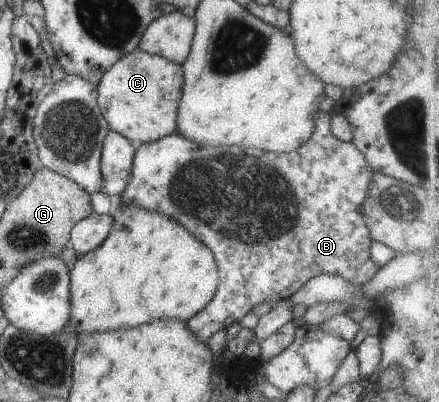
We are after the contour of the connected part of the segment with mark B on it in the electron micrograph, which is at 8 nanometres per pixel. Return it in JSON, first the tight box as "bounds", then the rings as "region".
{"bounds":[115,111,377,343],"region":[[[317,111],[314,114],[314,127],[311,136],[301,144],[297,150],[287,152],[287,154],[279,154],[279,152],[259,152],[259,150],[251,150],[249,147],[241,146],[225,146],[219,145],[210,147],[207,145],[200,145],[199,143],[187,140],[181,133],[173,131],[171,134],[165,135],[162,139],[156,140],[152,143],[143,143],[135,146],[132,158],[132,171],[130,174],[127,186],[122,190],[122,193],[115,199],[115,201],[136,204],[141,208],[160,212],[167,215],[180,225],[183,225],[191,234],[195,234],[197,240],[201,240],[201,244],[205,244],[211,252],[216,262],[218,270],[218,285],[213,298],[196,312],[190,316],[185,324],[193,334],[204,343],[206,339],[217,330],[226,329],[231,326],[232,322],[239,322],[251,308],[261,302],[276,303],[281,299],[289,299],[290,296],[298,291],[310,278],[317,275],[337,275],[343,280],[350,282],[352,285],[362,285],[367,282],[377,272],[376,264],[371,262],[369,247],[372,243],[370,232],[365,226],[363,216],[359,212],[355,212],[357,206],[361,206],[366,192],[368,191],[368,184],[371,180],[371,175],[374,173],[372,168],[367,164],[365,157],[353,146],[351,141],[340,141],[334,137],[330,131],[330,113]]]}

